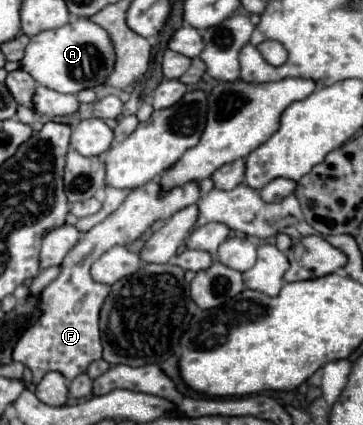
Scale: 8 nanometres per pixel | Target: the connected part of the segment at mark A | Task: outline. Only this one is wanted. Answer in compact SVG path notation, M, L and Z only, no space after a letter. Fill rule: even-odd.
M78 18L74 24L64 24L56 30L44 30L32 36L20 66L46 88L62 94L78 94L84 88L104 84L106 76L110 76L110 72L114 70L114 60L116 56L110 34L90 18Z

